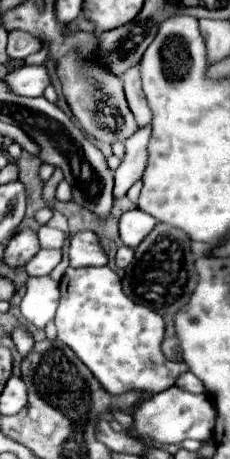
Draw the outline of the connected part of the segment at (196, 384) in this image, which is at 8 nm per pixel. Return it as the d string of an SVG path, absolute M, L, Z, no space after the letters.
M192 372L182 374L182 376L178 378L176 386L182 388L182 390L186 390L186 392L192 392L192 394L204 394L204 392L206 392L206 390L204 390L204 384L202 384Z

